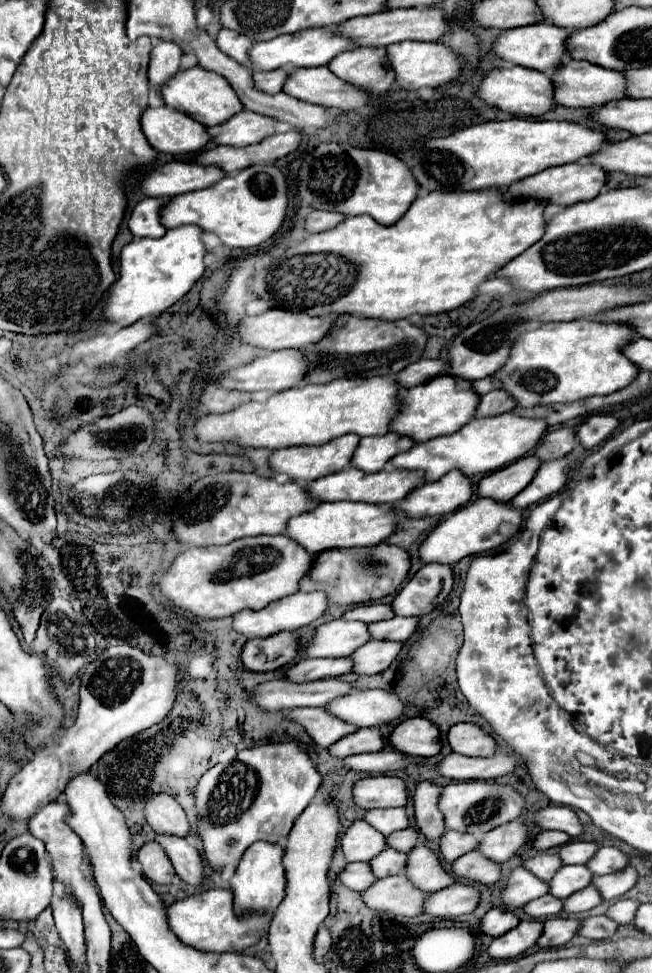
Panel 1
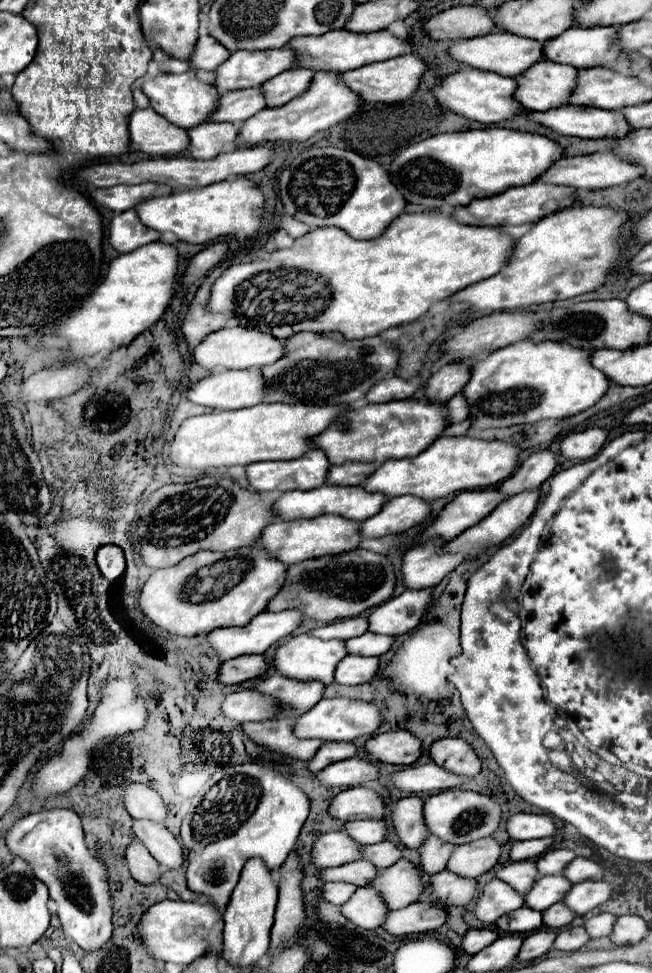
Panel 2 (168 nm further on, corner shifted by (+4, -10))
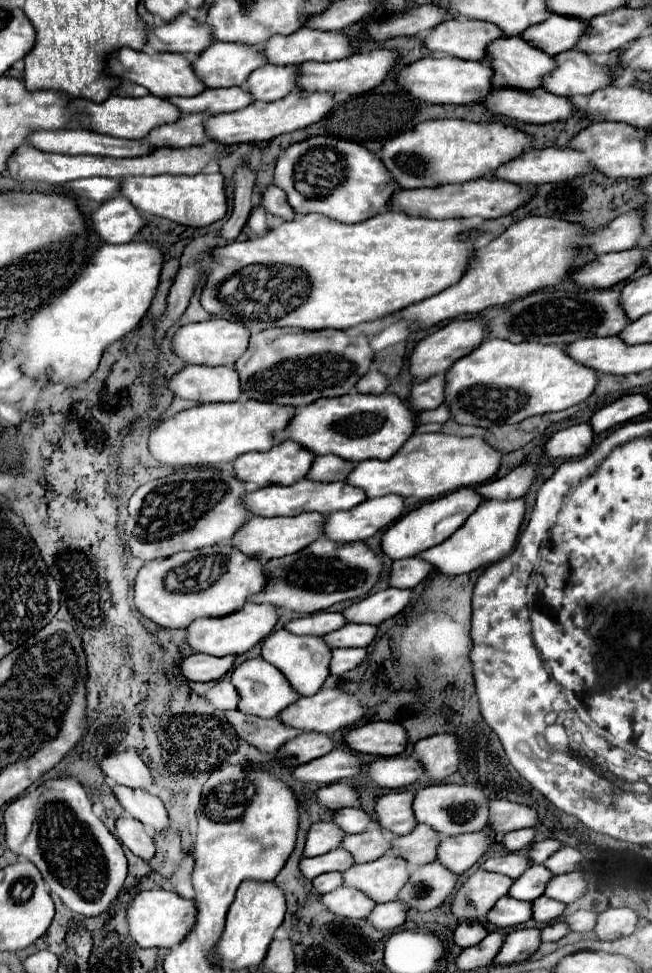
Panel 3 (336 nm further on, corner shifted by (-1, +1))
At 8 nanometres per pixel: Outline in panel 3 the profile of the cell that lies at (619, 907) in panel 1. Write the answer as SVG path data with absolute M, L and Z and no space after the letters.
M576 911L566 917L566 925L570 931L586 933L586 931L594 929L596 919L598 919L598 913L594 913L594 911Z

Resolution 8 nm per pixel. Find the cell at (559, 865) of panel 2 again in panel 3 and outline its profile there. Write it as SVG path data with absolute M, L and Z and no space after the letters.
M556 839L536 841L528 847L528 857L530 857L532 863L544 863L558 847L560 847L560 841L556 841Z

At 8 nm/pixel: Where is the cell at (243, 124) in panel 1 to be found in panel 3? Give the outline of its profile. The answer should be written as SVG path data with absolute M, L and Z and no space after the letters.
M202 113L184 115L170 125L158 125L158 129L154 129L154 133L146 137L146 141L154 147L174 147L174 149L198 145L200 139L206 137L202 121L204 121Z

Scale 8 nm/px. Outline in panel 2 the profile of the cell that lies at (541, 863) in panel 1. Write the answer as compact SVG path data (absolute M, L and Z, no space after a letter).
M523 860L523 862L509 862L497 872L499 880L505 880L509 886L513 886L517 892L525 894L529 888L533 888L533 880L541 878L537 872L535 860Z

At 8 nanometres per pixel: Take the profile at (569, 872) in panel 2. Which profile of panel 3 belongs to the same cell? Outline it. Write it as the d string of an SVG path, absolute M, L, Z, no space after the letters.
M560 847L554 855L550 855L544 861L544 867L550 869L550 873L560 875L560 873L570 873L576 871L580 861L582 861L582 853L576 847Z

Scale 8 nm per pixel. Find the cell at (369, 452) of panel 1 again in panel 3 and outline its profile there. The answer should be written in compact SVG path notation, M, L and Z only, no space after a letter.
M326 455L316 457L310 471L306 473L306 479L320 481L320 483L332 483L332 481L344 481L352 469L350 461L342 461L340 457Z

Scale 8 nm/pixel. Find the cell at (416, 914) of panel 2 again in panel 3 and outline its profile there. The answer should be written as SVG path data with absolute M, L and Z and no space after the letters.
M400 901L376 905L366 921L376 929L396 929L406 921L406 907Z

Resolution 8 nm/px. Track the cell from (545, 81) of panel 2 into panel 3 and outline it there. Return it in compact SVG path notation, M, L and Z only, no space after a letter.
M500 37L498 41L492 41L488 45L486 61L494 69L494 87L514 87L524 91L542 87L542 77L554 69L554 59L546 57L546 53L542 53L540 49L534 49L534 45L530 45L528 41L522 41L522 37Z

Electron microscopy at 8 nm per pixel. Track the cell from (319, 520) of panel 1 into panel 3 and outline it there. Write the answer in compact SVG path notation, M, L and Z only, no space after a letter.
M302 513L296 517L256 517L252 515L242 529L232 537L232 545L246 553L248 557L254 557L262 563L274 559L274 557L284 557L290 553L298 553L298 549L304 549L312 541L316 541L322 535L322 519L324 515L318 513Z

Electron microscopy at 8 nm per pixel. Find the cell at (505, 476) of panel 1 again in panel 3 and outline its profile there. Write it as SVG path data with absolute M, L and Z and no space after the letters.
M458 489L450 495L434 499L430 503L424 503L422 507L406 513L394 525L388 527L382 535L380 547L392 561L414 557L414 555L430 549L430 547L446 541L458 527L462 527L462 523L476 511L476 507L480 503L482 503L482 499L478 497L478 493L474 489Z

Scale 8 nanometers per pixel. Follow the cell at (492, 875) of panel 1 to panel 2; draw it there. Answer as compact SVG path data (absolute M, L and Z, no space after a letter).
M443 870L437 876L433 876L431 890L437 896L437 900L443 902L445 906L449 906L449 904L465 906L477 896L477 882L467 880L463 876L459 878L455 872Z

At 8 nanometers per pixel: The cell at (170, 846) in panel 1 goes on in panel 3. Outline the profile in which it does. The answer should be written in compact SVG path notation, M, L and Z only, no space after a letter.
M114 785L114 795L124 811L142 821L150 831L162 833L168 827L168 813L160 797L142 789L126 789L124 785Z

